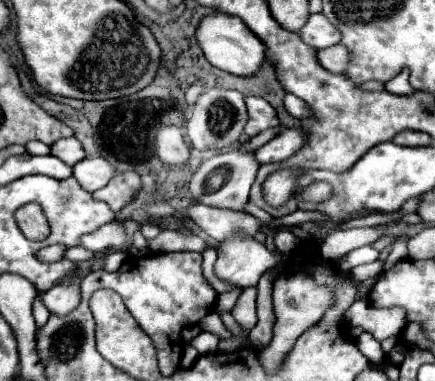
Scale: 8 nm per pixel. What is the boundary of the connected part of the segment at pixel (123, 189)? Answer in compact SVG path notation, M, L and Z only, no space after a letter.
M116 172L116 176L112 176L110 184L96 190L92 196L96 200L106 202L114 212L118 212L122 206L126 206L134 194L142 188L140 176L136 176L136 172Z

